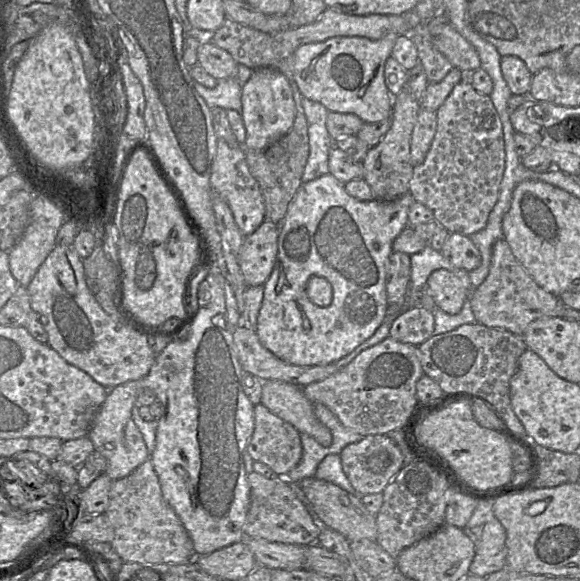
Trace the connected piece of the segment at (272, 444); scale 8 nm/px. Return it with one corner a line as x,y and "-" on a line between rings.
263,404
254,406
254,431
246,452
254,461
268,465
276,475
286,476
302,457
300,432

